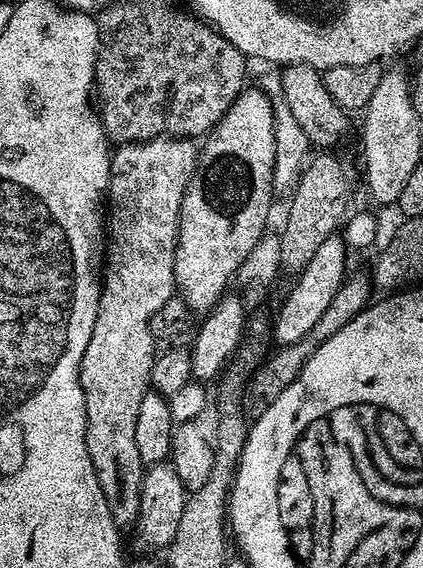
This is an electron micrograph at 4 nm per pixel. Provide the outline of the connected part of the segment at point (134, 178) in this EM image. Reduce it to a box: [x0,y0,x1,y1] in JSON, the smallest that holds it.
[80,135,198,527]

